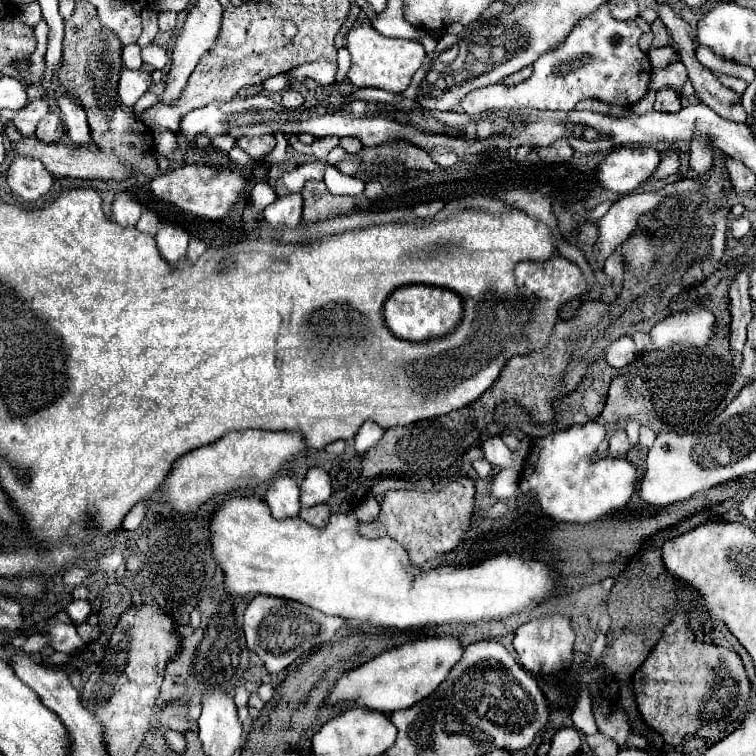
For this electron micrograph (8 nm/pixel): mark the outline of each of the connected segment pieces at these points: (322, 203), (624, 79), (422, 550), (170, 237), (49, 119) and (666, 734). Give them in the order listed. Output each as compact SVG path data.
M323 180L305 182L301 196L303 196L303 222L305 222L305 226L335 218L343 212L351 212L351 206L357 204L355 196L333 196L327 190Z
M601 4L595 12L581 18L577 26L569 32L563 44L541 54L535 60L535 70L531 78L521 84L505 86L493 84L485 88L477 88L469 92L459 108L469 116L477 116L487 110L501 108L539 108L539 110L573 110L579 100L595 98L611 106L629 108L637 100L641 100L651 82L651 64L647 54L639 48L637 40L641 38L641 30L633 18L615 20L611 16L609 4Z
M467 476L451 482L439 492L417 490L389 490L383 496L379 518L373 522L359 522L359 534L365 538L395 538L411 558L411 564L423 566L431 558L451 552L465 538L471 528L475 502L475 482Z
M164 222L159 228L159 232L155 234L155 242L157 248L161 252L161 256L173 266L177 264L185 252L187 252L190 241L190 234L182 227L171 222Z
M49 112L39 124L37 124L37 132L35 136L47 144L51 142L57 142L61 136L63 136L65 128L63 128L63 122L61 122L61 116L55 114L55 112Z
M681 614L675 616L675 620L665 628L661 640L655 644L649 658L643 662L643 666L633 674L633 694L637 708L649 728L659 732L667 744L681 744L685 736L695 734L701 728L707 728L707 740L713 744L729 736L733 730L737 730L749 712L749 700L751 700L751 682L747 678L745 666L737 652L727 650L717 644L705 644L697 642L695 634L687 626L685 618Z

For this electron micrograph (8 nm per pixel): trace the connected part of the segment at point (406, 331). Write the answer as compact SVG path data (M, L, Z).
M411 284L397 288L385 302L385 320L389 330L405 340L423 342L447 336L453 332L453 328L461 322L463 316L463 304L459 294L453 290L437 288L437 286L425 286L425 284Z

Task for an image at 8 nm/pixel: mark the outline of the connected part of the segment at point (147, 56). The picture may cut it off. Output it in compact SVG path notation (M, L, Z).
M149 44L149 46L141 48L141 58L143 58L145 64L149 64L149 66L153 66L157 70L161 70L167 64L167 60L169 60L167 52L161 46L157 46L157 44Z

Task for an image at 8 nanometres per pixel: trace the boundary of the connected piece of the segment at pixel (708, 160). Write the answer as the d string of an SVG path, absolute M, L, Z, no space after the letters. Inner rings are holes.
M695 136L691 140L691 146L689 148L691 148L689 150L689 166L697 174L705 174L713 166L713 150L711 150L709 140Z

